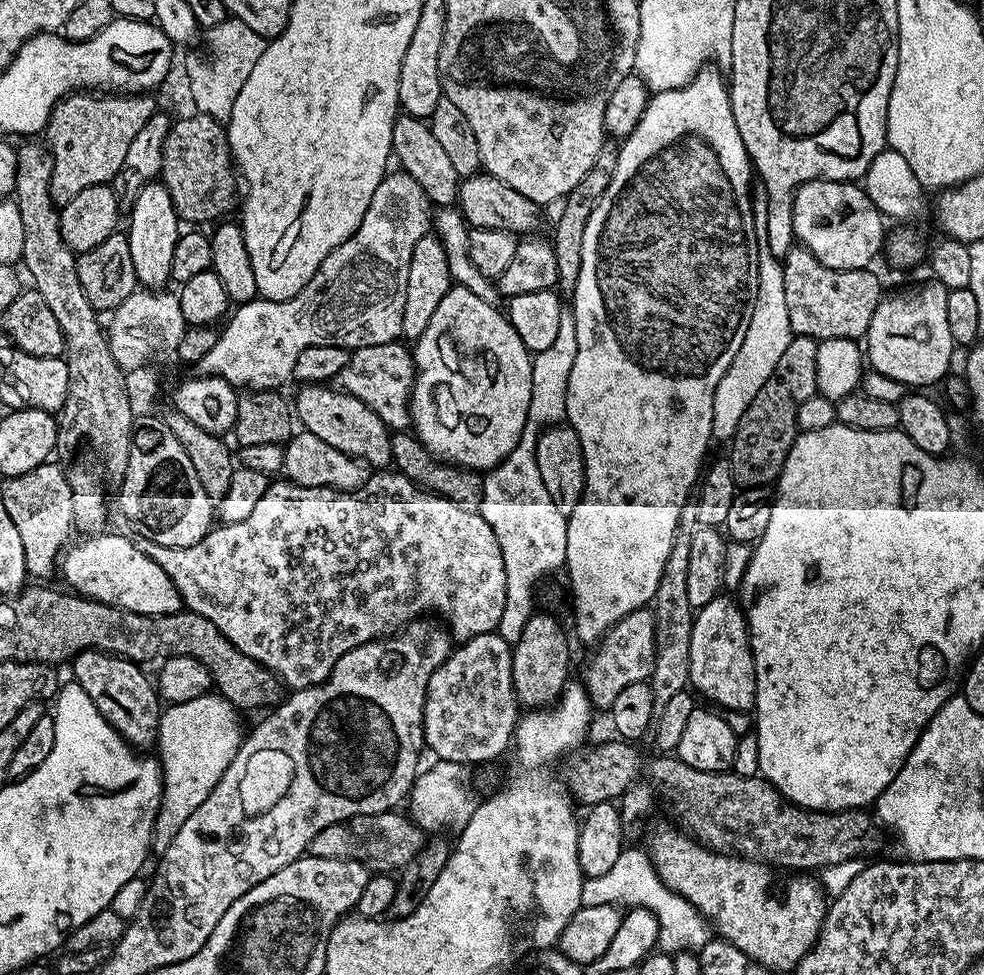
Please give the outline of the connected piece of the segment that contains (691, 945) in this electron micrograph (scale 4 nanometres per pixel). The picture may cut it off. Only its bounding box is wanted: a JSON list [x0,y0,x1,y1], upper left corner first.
[582,846,710,954]

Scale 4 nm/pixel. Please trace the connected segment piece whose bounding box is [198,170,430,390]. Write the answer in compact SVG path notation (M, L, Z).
M403 170L389 171L384 181L374 190L366 218L342 246L338 246L322 262L300 293L289 300L257 298L239 305L219 329L214 348L198 363L201 373L220 376L240 390L276 390L279 384L293 379L294 362L298 354L310 346L338 346L355 350L366 346L393 343L401 335L402 312L405 309L406 282L409 277L414 246L430 232L430 201L414 178Z

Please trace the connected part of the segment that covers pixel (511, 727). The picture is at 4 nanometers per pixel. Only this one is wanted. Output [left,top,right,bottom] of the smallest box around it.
[424,631,518,766]

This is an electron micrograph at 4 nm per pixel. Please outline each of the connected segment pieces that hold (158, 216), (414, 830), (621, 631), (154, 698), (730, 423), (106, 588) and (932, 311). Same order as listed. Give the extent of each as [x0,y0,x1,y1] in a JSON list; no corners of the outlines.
[[126,182,182,290],[307,811,426,874],[582,606,655,710],[71,652,162,750],[712,246,794,441],[60,532,183,616],[861,282,956,404]]

